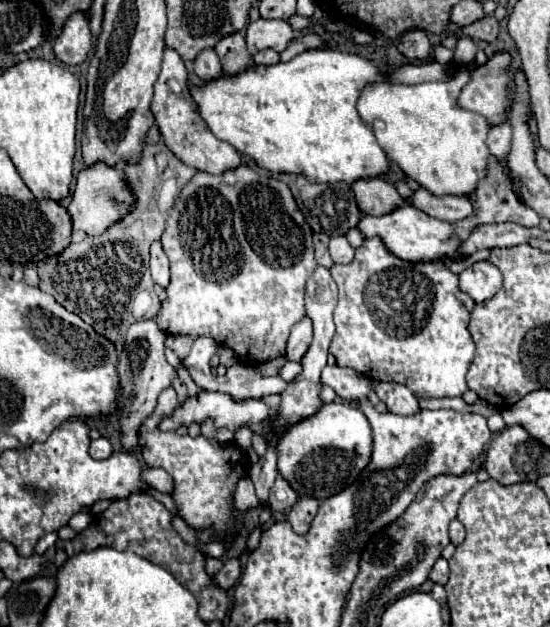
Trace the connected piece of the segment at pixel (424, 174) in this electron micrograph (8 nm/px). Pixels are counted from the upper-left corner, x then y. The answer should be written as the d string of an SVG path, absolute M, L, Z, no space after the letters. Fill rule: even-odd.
M475 64L459 66L457 72L451 76L451 80L441 82L423 82L423 84L399 84L399 82L371 82L361 90L361 96L357 100L357 112L361 120L373 130L379 146L385 150L391 162L395 162L409 178L413 178L419 186L427 188L431 194L443 196L467 196L473 192L477 180L485 176L487 168L487 134L491 130L491 124L485 116L477 112L469 112L457 104L459 92L465 84L469 84ZM375 120L383 122L383 128L375 128Z

